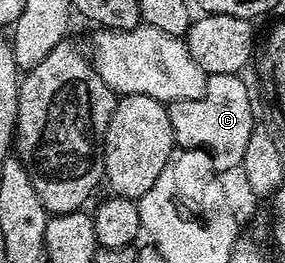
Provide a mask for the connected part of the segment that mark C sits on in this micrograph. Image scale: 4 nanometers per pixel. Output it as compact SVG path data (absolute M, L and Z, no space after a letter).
M241 74L209 76L204 93L200 97L178 99L169 104L175 144L187 151L207 151L214 163L214 170L219 173L230 171L233 167L234 170L241 168L248 137L252 137L252 129L256 126L256 111L254 115L254 107L250 104L250 91L242 78Z

